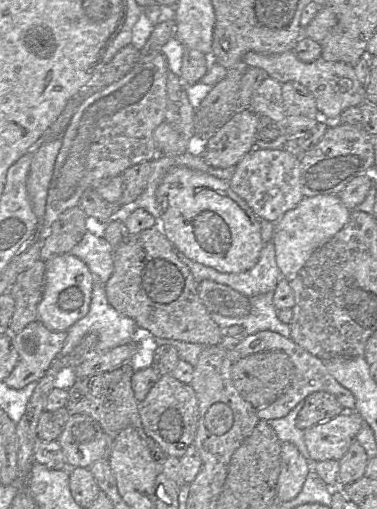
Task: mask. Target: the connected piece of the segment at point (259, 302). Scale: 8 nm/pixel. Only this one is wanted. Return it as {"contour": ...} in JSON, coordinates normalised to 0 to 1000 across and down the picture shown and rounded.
{"contour":[[[724,574],[663,583],[663,595],[663,615],[647,623],[599,623],[576,615],[557,617],[565,631],[586,646],[634,639],[653,658],[695,648],[719,648],[756,662],[772,660],[767,635],[751,635],[737,625],[737,609],[724,595]]]}

